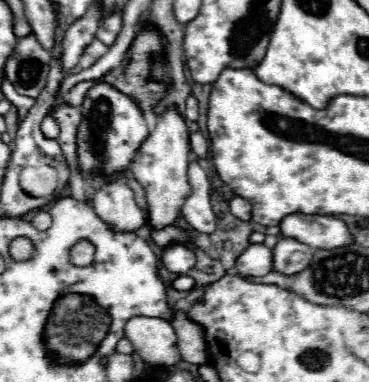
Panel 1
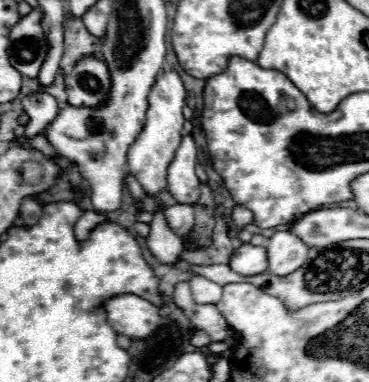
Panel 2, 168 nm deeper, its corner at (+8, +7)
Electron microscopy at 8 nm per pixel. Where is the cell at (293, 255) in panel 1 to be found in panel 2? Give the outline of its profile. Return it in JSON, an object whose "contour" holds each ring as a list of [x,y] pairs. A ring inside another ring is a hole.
{"contour":[[[276,231],[268,239],[268,263],[270,273],[276,273],[278,277],[284,277],[300,265],[304,265],[308,259],[308,245],[300,241],[292,231]]]}

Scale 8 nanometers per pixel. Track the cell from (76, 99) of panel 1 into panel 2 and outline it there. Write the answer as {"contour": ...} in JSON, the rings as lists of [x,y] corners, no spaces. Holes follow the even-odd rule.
{"contour":[[[36,91],[22,97],[22,107],[30,115],[30,123],[26,125],[24,139],[34,139],[44,131],[44,127],[56,117],[58,101],[48,91]]]}

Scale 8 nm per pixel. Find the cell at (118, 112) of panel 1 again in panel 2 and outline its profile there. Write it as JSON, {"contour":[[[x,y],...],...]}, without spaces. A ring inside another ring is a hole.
{"contour":[[[84,55],[76,61],[74,69],[64,75],[68,103],[76,107],[96,107],[110,91],[110,75],[102,59]]]}

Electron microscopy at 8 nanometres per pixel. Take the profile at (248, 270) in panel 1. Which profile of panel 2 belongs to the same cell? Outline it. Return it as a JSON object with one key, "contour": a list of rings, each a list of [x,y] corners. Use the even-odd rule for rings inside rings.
{"contour":[[[242,243],[232,259],[230,259],[230,267],[246,277],[252,275],[260,275],[264,271],[268,271],[268,257],[266,257],[266,249],[264,247],[256,247],[252,243]]]}

